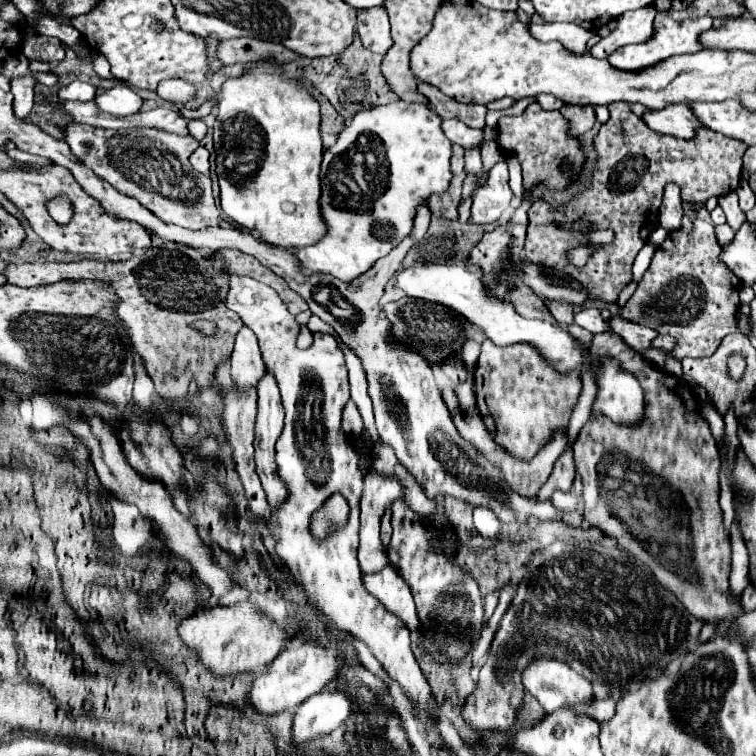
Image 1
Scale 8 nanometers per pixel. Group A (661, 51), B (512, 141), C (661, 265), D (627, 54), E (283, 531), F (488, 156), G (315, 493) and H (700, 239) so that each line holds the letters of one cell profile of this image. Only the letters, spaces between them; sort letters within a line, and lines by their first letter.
A D
B
C H
E G
F

